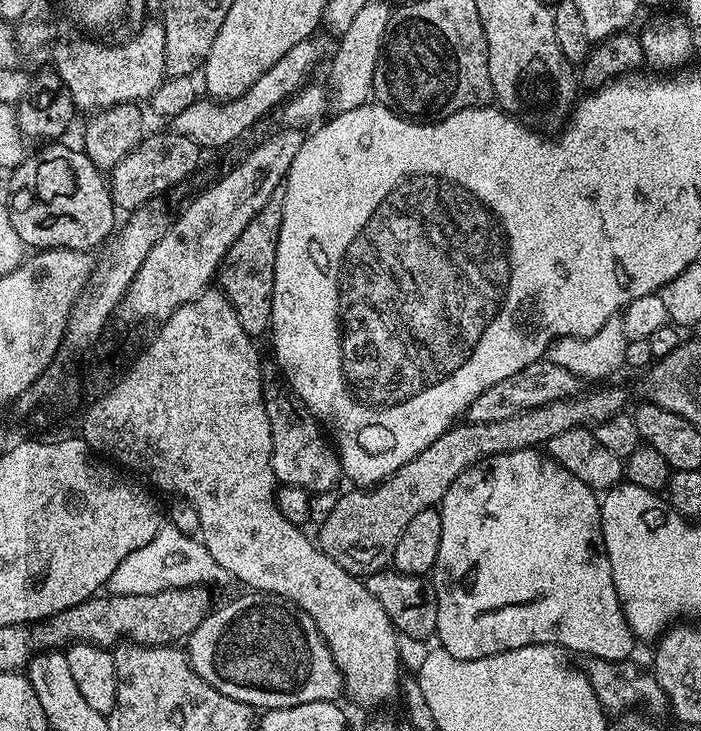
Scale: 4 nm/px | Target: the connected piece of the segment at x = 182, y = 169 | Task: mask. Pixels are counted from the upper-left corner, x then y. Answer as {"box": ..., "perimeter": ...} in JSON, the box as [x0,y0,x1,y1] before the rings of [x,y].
{"box":[107,130,200,214],"perimeter":[[[165,130],[157,136],[149,135],[110,171],[107,182],[112,203],[124,214],[131,214],[144,204],[153,203],[160,197],[158,195],[186,179],[199,166],[200,155],[200,145],[177,132]]]}

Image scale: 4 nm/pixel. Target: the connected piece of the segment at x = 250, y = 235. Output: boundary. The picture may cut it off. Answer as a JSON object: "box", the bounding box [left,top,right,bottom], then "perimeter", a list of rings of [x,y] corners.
{"box":[218,187,284,338],"perimeter":[[[283,187],[270,194],[270,200],[246,225],[246,230],[238,234],[234,246],[226,254],[218,273],[218,284],[224,296],[234,306],[242,330],[253,338],[267,333],[272,327],[272,291],[274,290],[274,262],[278,254],[278,234],[282,230],[282,210],[284,209]]]}

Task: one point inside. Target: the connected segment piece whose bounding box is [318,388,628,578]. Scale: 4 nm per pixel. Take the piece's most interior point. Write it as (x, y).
(362, 530)

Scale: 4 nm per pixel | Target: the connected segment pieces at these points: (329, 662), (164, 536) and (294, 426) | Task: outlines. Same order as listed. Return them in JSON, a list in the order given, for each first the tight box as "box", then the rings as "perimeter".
[{"box":[186,590,344,710],"perimeter":[[[251,590],[245,591],[243,594],[245,596],[240,596],[237,600],[232,600],[229,604],[222,605],[221,608],[219,605],[215,610],[209,612],[206,619],[188,635],[186,641],[188,664],[198,674],[198,678],[202,678],[210,686],[214,686],[214,690],[218,690],[238,702],[248,704],[254,710],[289,708],[290,706],[298,706],[306,702],[335,701],[337,699],[336,695],[341,695],[344,692],[344,679],[330,654],[330,650],[326,646],[326,642],[322,638],[322,634],[318,630],[318,626],[314,624],[314,618],[310,618],[310,614],[306,614],[306,610],[294,606],[289,600],[284,600],[281,596],[275,596],[269,592],[253,592]]]},{"box":[106,523,222,596],"perimeter":[[[165,523],[138,550],[126,554],[120,565],[110,574],[106,588],[114,596],[133,596],[134,594],[158,594],[171,588],[191,588],[193,586],[212,586],[222,573],[218,562],[210,558],[210,550],[206,550],[203,540],[196,536],[182,534],[173,524]]]},{"box":[264,378,342,494],"perimeter":[[[280,378],[269,379],[265,383],[264,405],[270,418],[272,469],[277,481],[284,486],[304,488],[309,494],[330,491],[342,480],[340,453],[336,451],[333,441],[322,431],[320,421]]]}]

